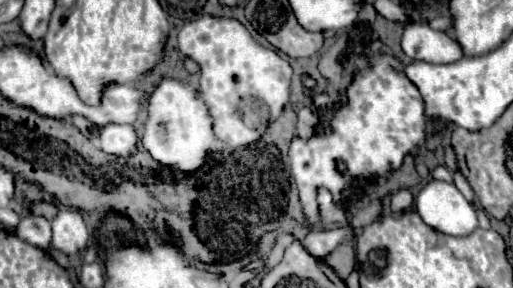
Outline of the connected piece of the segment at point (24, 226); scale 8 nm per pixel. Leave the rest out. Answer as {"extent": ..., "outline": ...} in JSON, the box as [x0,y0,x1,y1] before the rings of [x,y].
{"extent":[16,215,52,249],"outline":[[[28,215],[20,221],[20,225],[16,227],[16,235],[24,241],[42,249],[48,249],[50,239],[52,239],[52,227],[50,221],[44,217],[36,217],[36,215]]]}

